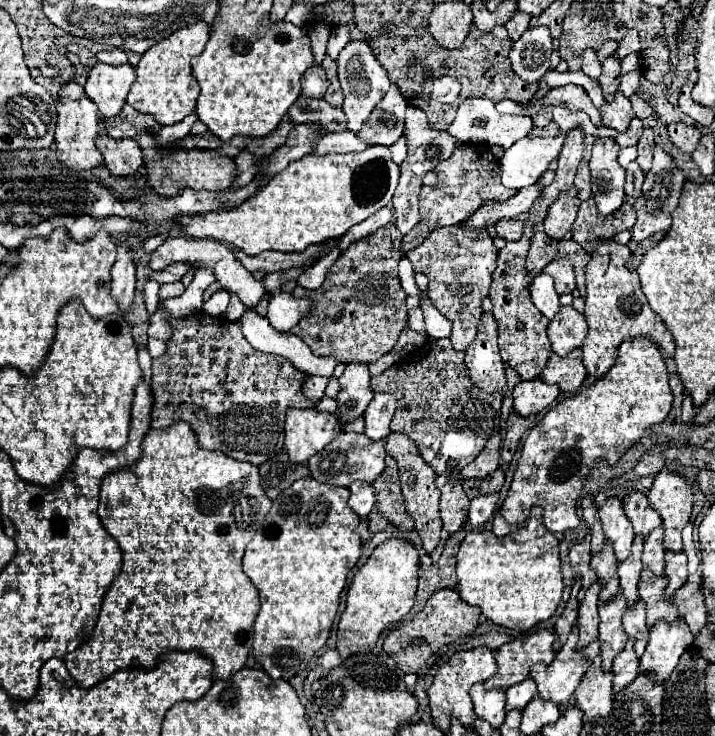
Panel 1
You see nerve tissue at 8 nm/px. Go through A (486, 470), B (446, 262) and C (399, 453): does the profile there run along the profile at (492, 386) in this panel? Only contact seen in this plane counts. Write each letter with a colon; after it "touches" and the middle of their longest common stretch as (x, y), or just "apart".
A: apart
B: touches (476, 332)
C: apart

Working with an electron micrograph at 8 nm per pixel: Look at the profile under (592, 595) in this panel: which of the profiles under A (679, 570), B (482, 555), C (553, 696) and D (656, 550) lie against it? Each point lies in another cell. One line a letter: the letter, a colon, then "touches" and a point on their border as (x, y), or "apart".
A: apart
B: apart
C: touches (577, 641)
D: apart

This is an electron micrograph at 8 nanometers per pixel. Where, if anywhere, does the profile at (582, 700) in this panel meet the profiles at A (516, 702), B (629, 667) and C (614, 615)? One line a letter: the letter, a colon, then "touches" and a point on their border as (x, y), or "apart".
A: apart
B: touches (611, 683)
C: touches (602, 666)

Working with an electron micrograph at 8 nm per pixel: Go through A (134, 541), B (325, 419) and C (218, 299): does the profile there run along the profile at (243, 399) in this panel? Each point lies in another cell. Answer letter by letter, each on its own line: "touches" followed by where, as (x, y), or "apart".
A: touches (203, 447)
B: touches (297, 408)
C: touches (211, 315)

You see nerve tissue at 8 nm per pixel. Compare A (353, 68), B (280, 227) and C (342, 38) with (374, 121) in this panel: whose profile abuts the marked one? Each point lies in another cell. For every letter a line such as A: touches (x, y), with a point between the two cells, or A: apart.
A: touches (374, 107)
B: touches (380, 144)
C: apart

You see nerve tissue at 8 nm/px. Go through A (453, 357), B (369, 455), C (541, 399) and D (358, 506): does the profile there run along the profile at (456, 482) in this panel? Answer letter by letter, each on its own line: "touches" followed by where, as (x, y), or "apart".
A: touches (448, 474)
B: apart
C: apart
D: apart

